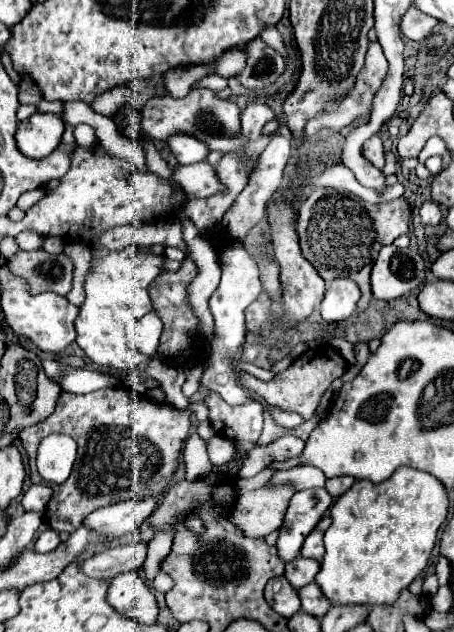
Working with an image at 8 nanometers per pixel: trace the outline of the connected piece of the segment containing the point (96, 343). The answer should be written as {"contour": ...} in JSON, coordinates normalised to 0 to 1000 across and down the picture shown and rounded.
{"contour":[[[289,388],[271,397],[240,397],[227,391],[205,391],[205,429],[187,445],[187,479],[165,508],[170,536],[165,543],[187,555],[187,562],[227,581],[275,584],[311,593],[319,578],[319,562],[289,552],[275,540],[275,511],[315,502],[333,492],[328,451],[355,432],[355,407],[306,400],[311,388]]]}

